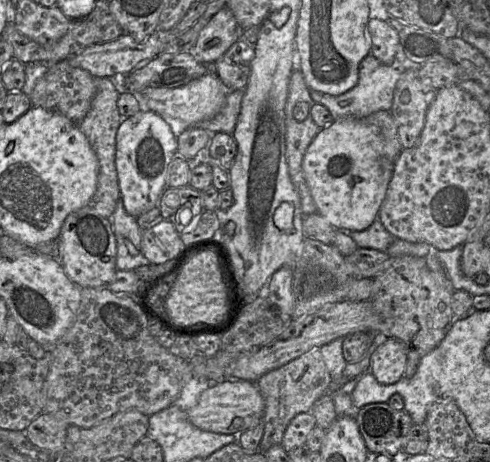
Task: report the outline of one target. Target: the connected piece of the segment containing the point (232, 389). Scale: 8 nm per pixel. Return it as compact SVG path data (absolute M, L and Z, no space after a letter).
M226 379L203 391L196 406L187 414L197 428L214 433L240 435L254 428L263 419L265 404L256 383L240 379Z

